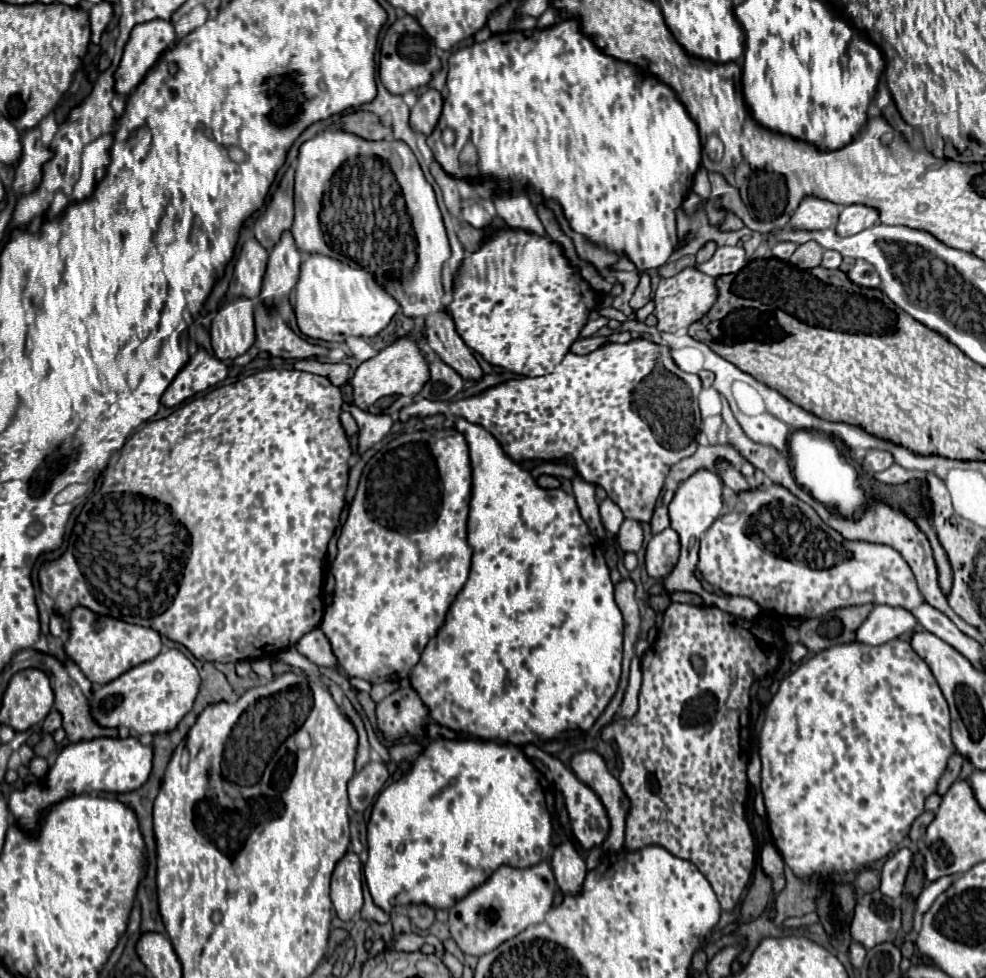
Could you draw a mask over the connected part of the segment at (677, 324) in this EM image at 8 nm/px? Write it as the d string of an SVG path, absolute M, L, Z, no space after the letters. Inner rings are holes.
M684 268L682 272L678 272L672 278L662 278L656 294L654 294L654 302L656 302L656 318L658 324L656 328L660 332L676 332L678 328L688 328L692 322L700 320L716 302L716 286L714 286L714 278L706 276L694 268Z

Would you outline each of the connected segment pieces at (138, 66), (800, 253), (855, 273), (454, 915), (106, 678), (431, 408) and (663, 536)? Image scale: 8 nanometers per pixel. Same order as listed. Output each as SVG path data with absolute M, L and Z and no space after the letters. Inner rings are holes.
M150 20L138 24L124 48L118 68L118 94L134 90L156 66L162 54L174 44L174 26L168 20Z
M806 242L802 246L796 248L796 252L792 254L790 262L802 270L810 270L810 268L816 268L820 266L822 262L822 254L824 254L824 248L818 246L816 242Z
M856 260L856 264L852 266L852 270L848 272L848 278L858 284L858 286L866 286L866 288L878 288L880 278L878 272L874 270L874 266L870 266L866 260Z
M548 862L530 868L500 866L482 886L474 888L466 898L458 900L448 912L450 936L464 954L482 956L498 948L502 942L514 938L532 924L544 922L546 912L554 900L554 872Z
M82 606L72 610L68 624L70 624L70 640L66 644L66 654L72 662L80 666L84 676L94 684L108 684L116 680L120 674L128 672L130 668L146 660L152 660L162 650L160 634L156 630L100 616Z
M420 400L416 404L410 404L410 406L402 408L400 420L408 420L408 416L432 416L432 414L438 414L438 402Z
M666 528L650 540L646 548L646 570L652 578L662 580L674 570L680 556L680 538L672 528Z

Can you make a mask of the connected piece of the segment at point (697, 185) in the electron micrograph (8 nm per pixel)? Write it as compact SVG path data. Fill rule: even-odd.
M701 166L694 176L692 190L702 194L702 198L709 198L710 196L711 185L708 179L708 171Z

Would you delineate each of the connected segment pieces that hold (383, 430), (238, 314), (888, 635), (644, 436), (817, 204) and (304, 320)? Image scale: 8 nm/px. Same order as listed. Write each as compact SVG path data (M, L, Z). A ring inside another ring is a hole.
M344 403L342 411L347 411L354 416L356 424L358 424L358 458L374 448L390 430L392 426L392 418L390 416L374 416L374 414L366 414L362 410L358 410L353 403Z
M238 298L218 310L212 320L212 348L220 360L242 356L254 342L254 304L248 298Z
M874 606L866 624L858 628L856 640L870 646L880 646L890 642L902 634L908 634L916 628L916 616L906 608L892 608L892 606Z
M636 338L636 340L630 340L626 344L604 344L598 350L594 350L590 354L584 354L584 356L568 352L552 374L538 376L538 378L506 380L506 382L502 382L498 386L492 386L492 388L476 394L476 396L452 402L450 410L452 410L454 416L462 416L462 418L466 418L470 422L476 422L476 424L484 426L500 442L504 452L514 462L520 462L520 460L522 462L524 460L554 461L561 458L561 452L570 454L574 460L574 466L576 466L576 472L580 474L580 478L590 482L590 484L602 486L608 492L608 498L620 506L620 510L624 512L626 518L632 518L632 520L638 520L638 522L650 522L650 518L654 514L654 508L656 508L656 504L658 504L658 500L662 496L662 488L664 488L664 482L666 482L666 476L668 476L670 468L676 462L680 462L682 458L692 456L696 452L696 448L698 448L696 436L700 432L700 410L698 410L698 398L694 398L694 394L700 392L700 388L702 388L702 384L700 384L700 378L696 374L680 372L678 366L674 366L666 346L654 344L654 342L644 340L644 338Z
M804 198L790 218L792 228L826 230L838 224L840 206L822 198Z
M312 254L300 268L300 280L296 284L296 318L298 318L298 328L304 336L314 338L314 340L326 340L326 342L344 342L350 336L362 336L362 338L372 338L378 332L382 332L392 316L398 312L398 302L386 294L376 282L374 276L366 270L356 270L350 268L344 262L338 262L330 256L322 254Z

